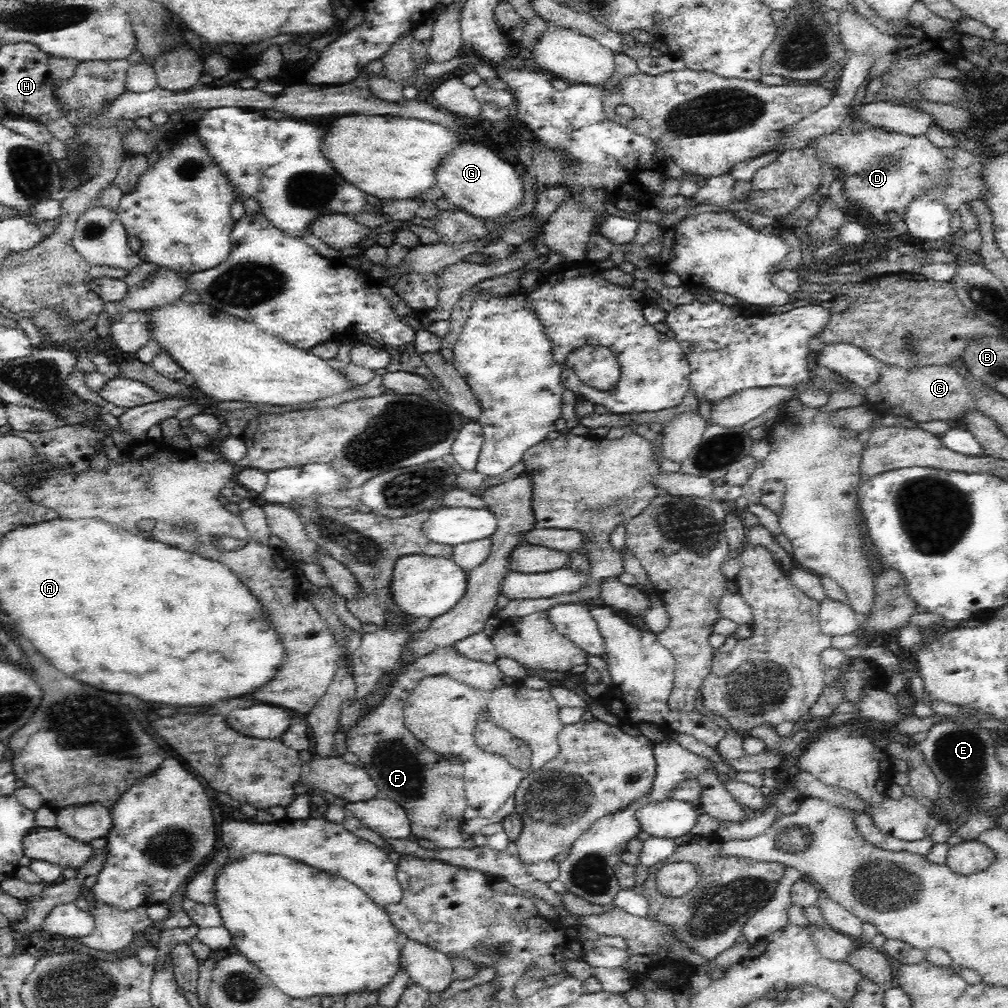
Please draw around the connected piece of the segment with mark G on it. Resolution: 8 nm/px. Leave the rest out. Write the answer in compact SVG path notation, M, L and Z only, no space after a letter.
M464 140L443 154L433 168L433 177L435 184L444 192L443 197L458 209L475 217L494 220L521 205L524 187L521 176L514 169L491 149Z

